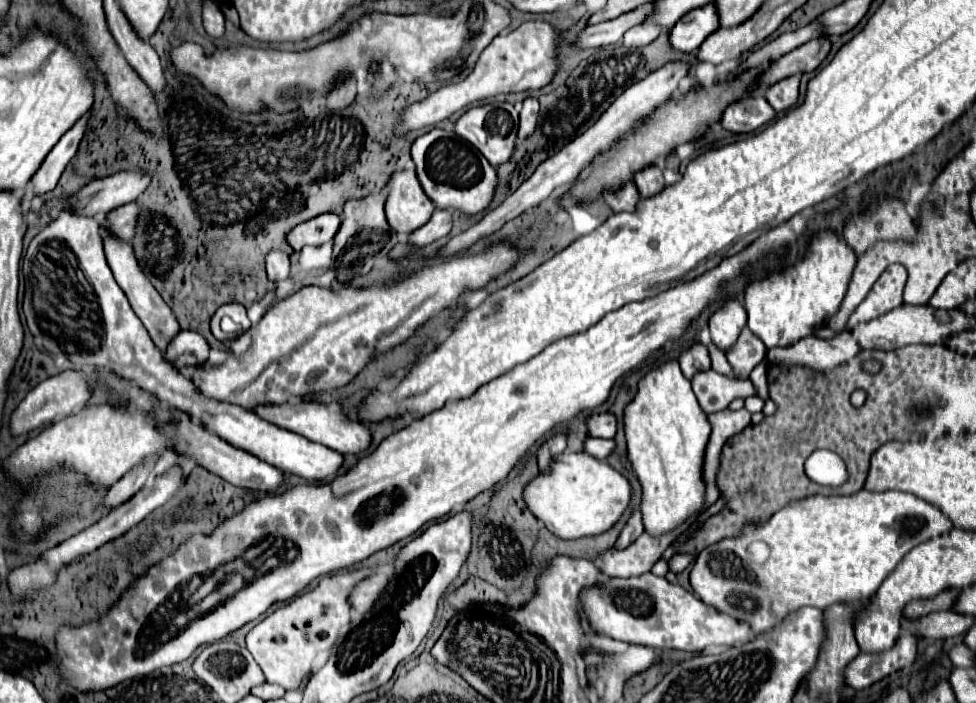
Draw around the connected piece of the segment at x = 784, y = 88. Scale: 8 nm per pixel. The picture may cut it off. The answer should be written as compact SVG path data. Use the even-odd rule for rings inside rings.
M789 76L789 78L773 84L765 92L765 98L777 112L783 112L783 110L791 108L799 98L799 78L797 76Z

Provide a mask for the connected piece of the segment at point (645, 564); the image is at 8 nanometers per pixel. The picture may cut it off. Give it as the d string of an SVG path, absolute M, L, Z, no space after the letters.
M643 534L629 548L611 548L609 552L605 552L605 556L599 556L603 564L601 570L611 578L631 578L647 574L673 540L675 536L669 536L669 540L653 540L653 536Z

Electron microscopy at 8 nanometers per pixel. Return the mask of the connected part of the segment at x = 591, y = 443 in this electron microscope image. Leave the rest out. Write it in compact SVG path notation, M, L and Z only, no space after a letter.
M587 438L585 440L585 450L599 458L599 460L605 460L613 450L615 450L615 440L601 440L601 438Z

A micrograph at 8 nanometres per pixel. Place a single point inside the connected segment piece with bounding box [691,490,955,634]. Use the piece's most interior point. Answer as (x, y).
(825, 550)

